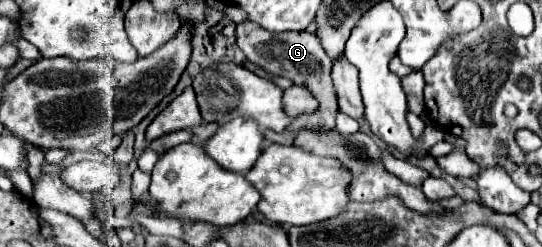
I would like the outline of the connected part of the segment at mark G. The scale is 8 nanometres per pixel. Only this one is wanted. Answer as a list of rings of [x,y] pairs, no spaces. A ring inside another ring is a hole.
[[[245,22],[245,24],[237,26],[237,46],[243,50],[243,54],[249,62],[253,62],[255,66],[259,66],[275,76],[289,74],[289,78],[293,82],[305,86],[319,102],[319,108],[315,112],[295,116],[291,120],[289,128],[285,128],[283,132],[275,133],[266,130],[263,135],[267,142],[291,146],[301,128],[331,130],[335,126],[335,116],[337,116],[339,108],[337,108],[337,94],[333,92],[333,80],[331,80],[333,62],[329,60],[329,56],[325,56],[325,50],[319,44],[319,38],[315,34],[309,34],[309,32],[279,32],[279,34],[275,34],[275,32],[265,32],[265,28],[261,28],[259,24]]]

